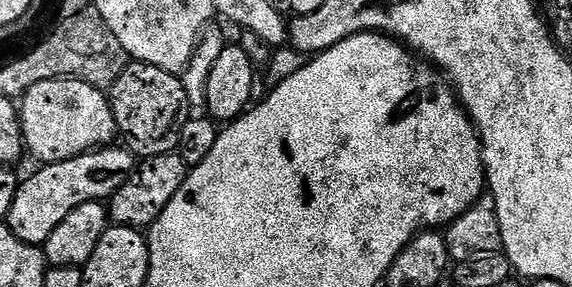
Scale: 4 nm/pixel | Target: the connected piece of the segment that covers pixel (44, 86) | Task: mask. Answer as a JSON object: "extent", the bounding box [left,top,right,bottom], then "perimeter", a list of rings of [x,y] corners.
{"extent":[18,78,117,164],"perimeter":[[[58,78],[43,80],[30,87],[18,102],[18,119],[22,146],[40,161],[40,164],[65,162],[77,158],[79,154],[87,154],[97,148],[104,148],[113,137],[117,137],[116,121],[112,112],[109,95],[96,86],[86,84],[77,78]]]}

